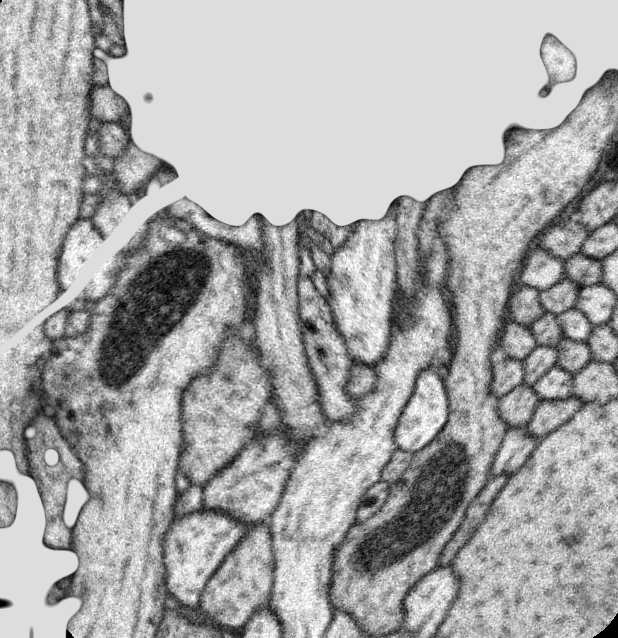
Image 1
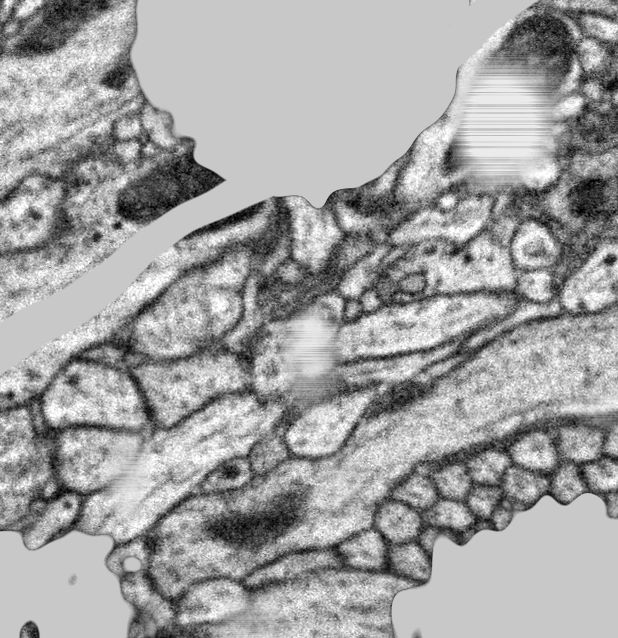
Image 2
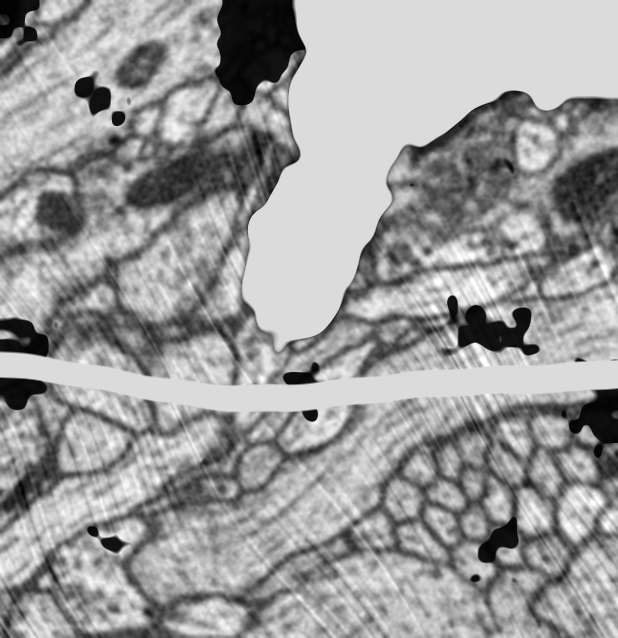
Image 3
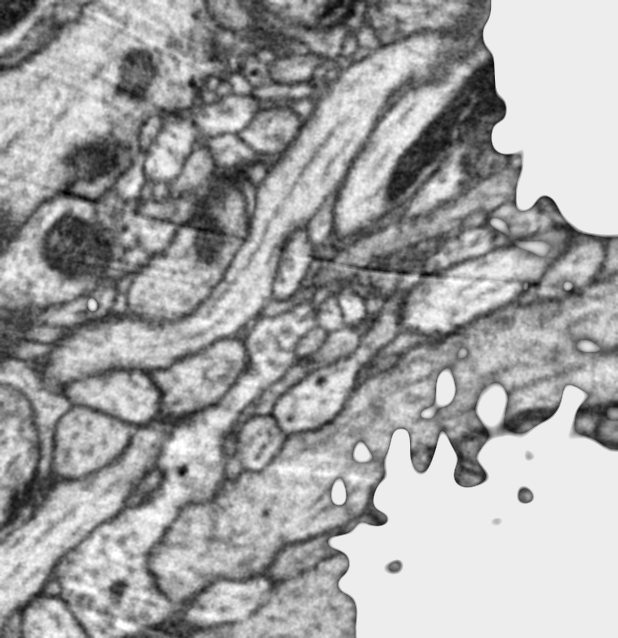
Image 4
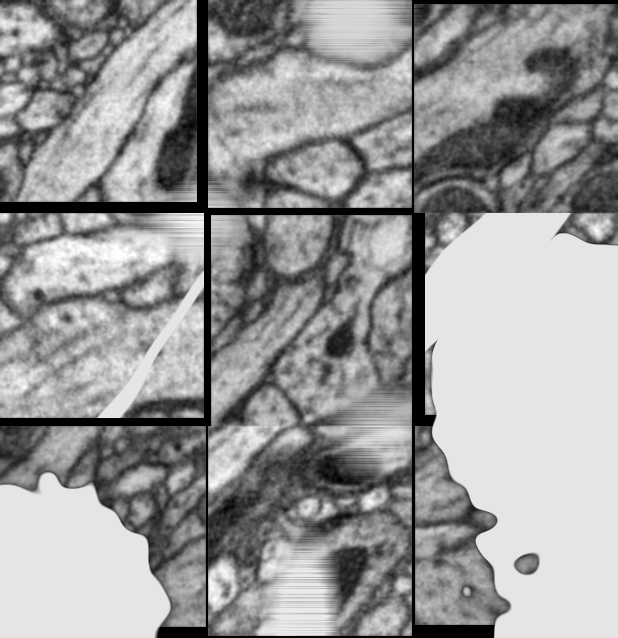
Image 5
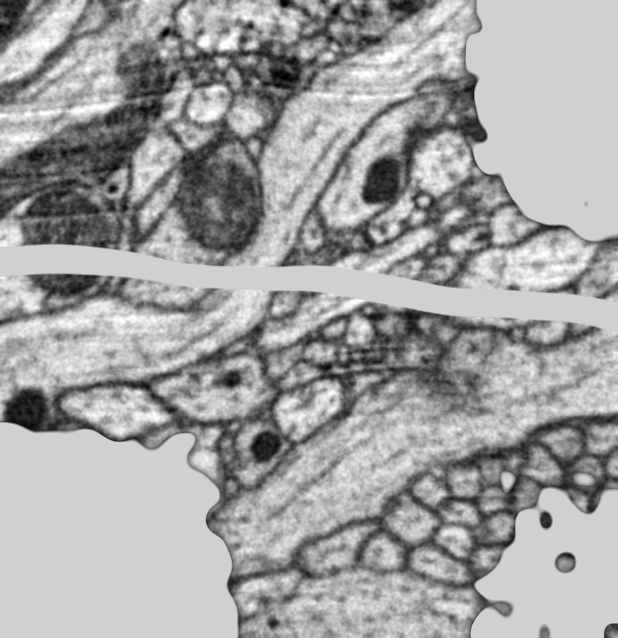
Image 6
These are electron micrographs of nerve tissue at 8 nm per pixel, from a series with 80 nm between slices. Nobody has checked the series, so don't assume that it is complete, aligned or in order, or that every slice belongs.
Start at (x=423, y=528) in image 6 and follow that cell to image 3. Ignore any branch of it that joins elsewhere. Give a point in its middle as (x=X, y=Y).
(x=402, y=500)

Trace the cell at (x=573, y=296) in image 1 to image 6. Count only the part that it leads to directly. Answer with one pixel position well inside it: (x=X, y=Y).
(x=544, y=469)

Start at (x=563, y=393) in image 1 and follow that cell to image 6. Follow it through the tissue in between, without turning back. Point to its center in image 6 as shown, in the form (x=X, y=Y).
(x=457, y=539)

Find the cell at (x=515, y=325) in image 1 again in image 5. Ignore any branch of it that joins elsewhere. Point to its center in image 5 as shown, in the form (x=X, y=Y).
(x=451, y=227)

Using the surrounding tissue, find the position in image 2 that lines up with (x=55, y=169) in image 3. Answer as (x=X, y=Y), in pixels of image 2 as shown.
(x=51, y=175)

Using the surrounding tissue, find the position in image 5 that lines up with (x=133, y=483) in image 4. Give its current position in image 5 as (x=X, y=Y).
(x=339, y=266)

